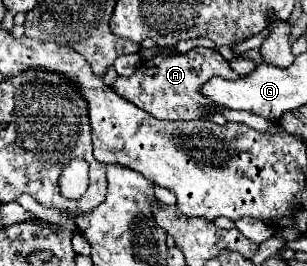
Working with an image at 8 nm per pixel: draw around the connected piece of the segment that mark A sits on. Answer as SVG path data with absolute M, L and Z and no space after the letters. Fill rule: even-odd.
M196 47L188 51L186 55L170 55L170 53L158 53L154 59L144 61L136 69L132 77L118 77L112 85L112 89L124 97L126 101L134 103L136 107L144 109L148 115L156 119L166 119L166 121L194 121L194 119L204 119L210 111L218 107L210 99L204 99L200 95L200 87L212 79L212 77L224 77L224 79L238 79L240 75L232 71L228 61L220 57L218 51Z

